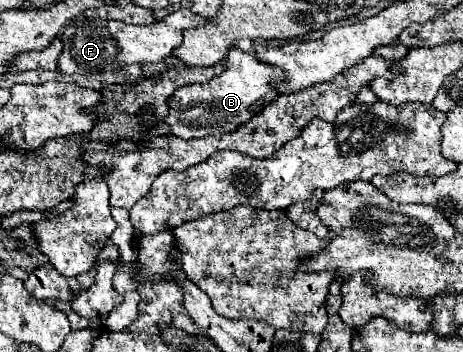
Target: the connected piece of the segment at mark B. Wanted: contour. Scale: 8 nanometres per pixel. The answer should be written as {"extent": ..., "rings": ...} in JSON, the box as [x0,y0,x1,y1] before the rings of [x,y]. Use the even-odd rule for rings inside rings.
{"extent":[168,48,286,140],"rings":[[[230,48],[228,58],[226,58],[226,70],[216,76],[214,80],[208,80],[206,84],[192,84],[178,88],[172,94],[170,100],[170,114],[168,114],[168,124],[172,128],[172,134],[184,140],[190,138],[204,138],[210,134],[230,134],[234,132],[240,124],[248,122],[256,112],[252,106],[256,102],[272,102],[278,92],[272,86],[274,82],[286,80],[284,70],[272,64],[264,64],[260,58],[242,52],[240,48]]]}

